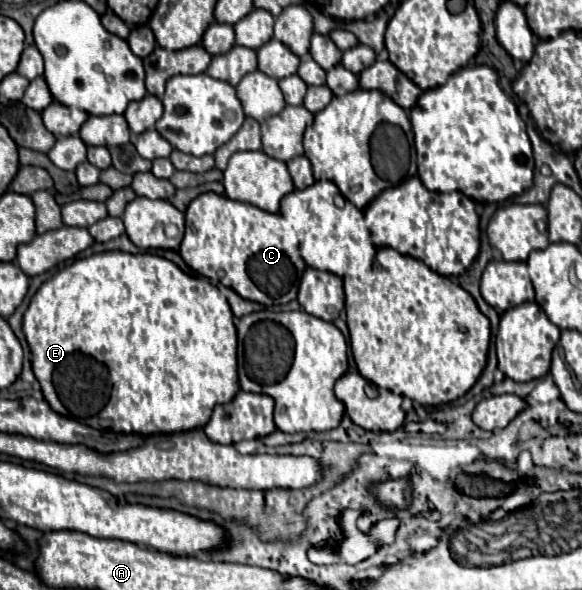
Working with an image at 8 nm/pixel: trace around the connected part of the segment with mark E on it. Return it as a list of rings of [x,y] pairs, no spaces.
[[[104,251],[84,259],[76,259],[72,265],[58,271],[52,279],[48,279],[32,297],[24,321],[22,321],[24,337],[32,351],[32,369],[42,387],[44,399],[50,403],[54,411],[64,417],[72,417],[80,423],[86,423],[94,429],[110,429],[116,433],[138,433],[138,435],[154,435],[154,433],[176,433],[188,431],[196,427],[204,427],[212,415],[214,405],[228,403],[240,389],[238,371],[236,371],[236,327],[234,315],[226,301],[226,297],[204,277],[186,275],[172,261],[152,255],[152,253],[124,253],[124,251]]]

